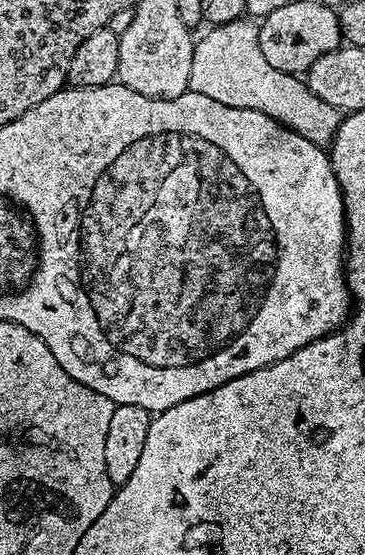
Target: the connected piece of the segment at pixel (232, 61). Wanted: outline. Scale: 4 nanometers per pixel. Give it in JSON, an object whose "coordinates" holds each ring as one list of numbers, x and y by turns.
{"coordinates":[[245,16,230,24,214,26,205,31,201,38,199,35,195,39,192,48,190,80,188,81,188,89,191,93,210,96,210,100,218,100,218,104,226,104,230,108,250,108,254,112,262,112,273,118,275,122,281,122,286,129,298,132,315,146,324,148,331,143,342,121,341,111,326,104,326,100,318,100,318,96,310,92,303,77,282,72,266,61,266,56,262,56,260,27,251,17]]}

